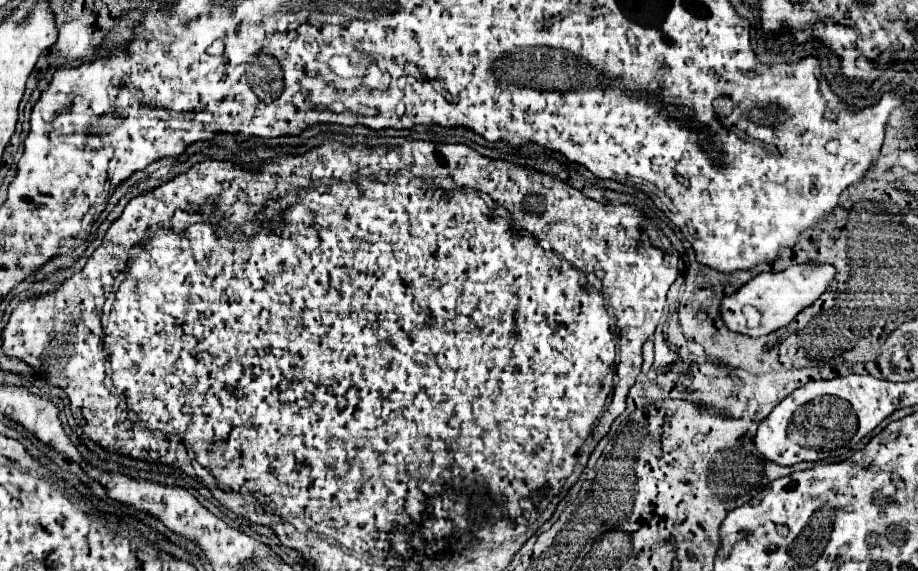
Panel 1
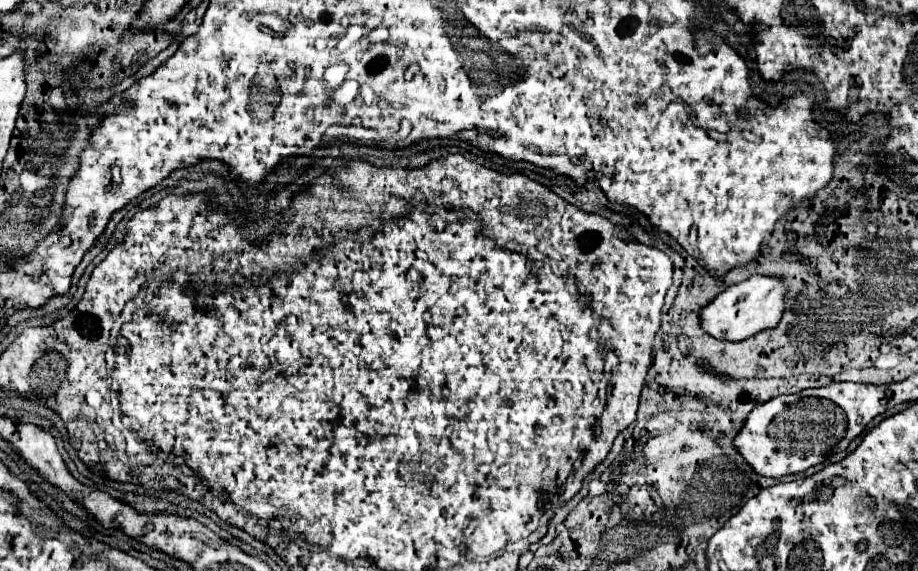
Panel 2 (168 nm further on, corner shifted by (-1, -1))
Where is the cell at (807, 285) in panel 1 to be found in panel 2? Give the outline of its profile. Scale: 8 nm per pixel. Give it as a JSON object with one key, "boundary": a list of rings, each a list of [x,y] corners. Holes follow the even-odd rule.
{"boundary":[[[751,276],[745,282],[729,286],[701,310],[699,314],[701,328],[717,340],[741,342],[745,338],[755,336],[761,330],[775,328],[783,314],[783,300],[785,300],[785,286],[781,280],[767,276]]]}

